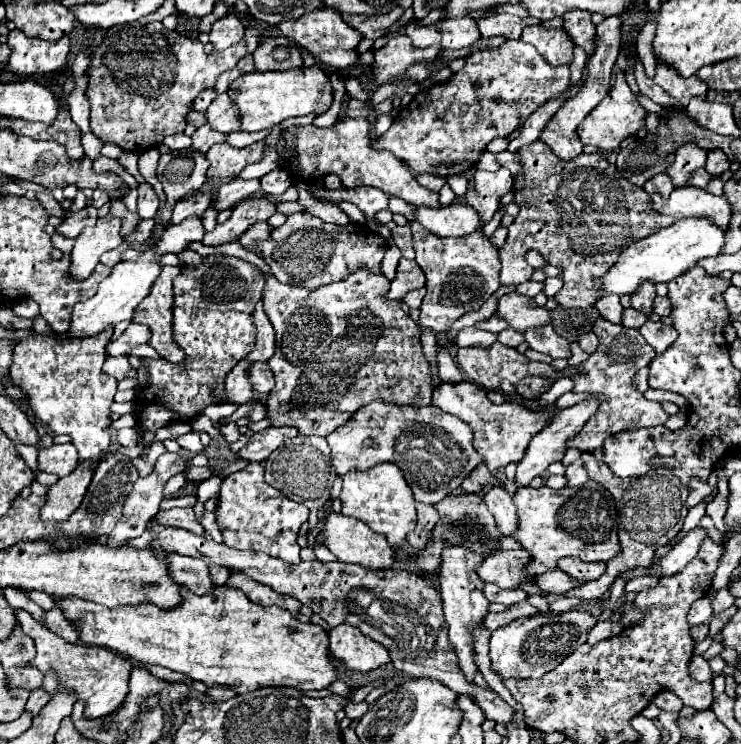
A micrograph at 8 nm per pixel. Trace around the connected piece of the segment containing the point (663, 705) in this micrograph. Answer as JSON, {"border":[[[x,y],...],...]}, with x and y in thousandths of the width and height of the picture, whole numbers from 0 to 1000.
{"border":[[[900,927],[889,930],[889,933],[881,938],[881,946],[884,946],[887,952],[897,954],[897,957],[916,957],[916,954],[922,952],[922,941],[914,938],[911,933],[900,930]]]}

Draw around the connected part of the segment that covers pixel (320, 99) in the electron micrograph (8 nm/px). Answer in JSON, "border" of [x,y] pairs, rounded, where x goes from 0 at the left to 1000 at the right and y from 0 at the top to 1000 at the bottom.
{"border":[[[433,89],[387,94],[387,97],[341,97],[325,99],[306,121],[306,129],[323,145],[325,175],[350,177],[368,172],[387,159],[412,156],[412,153],[436,153],[447,142],[449,121],[444,102]]]}

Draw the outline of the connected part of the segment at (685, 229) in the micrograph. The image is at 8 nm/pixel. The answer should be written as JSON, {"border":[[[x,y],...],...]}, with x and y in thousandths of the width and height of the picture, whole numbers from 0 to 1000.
{"border":[[[919,293],[911,301],[892,306],[889,312],[854,325],[846,336],[841,336],[835,352],[816,368],[814,390],[808,398],[830,392],[830,395],[854,395],[865,376],[879,376],[884,382],[903,379],[914,368],[935,360],[946,347],[970,344],[978,331],[978,312],[960,293]]]}

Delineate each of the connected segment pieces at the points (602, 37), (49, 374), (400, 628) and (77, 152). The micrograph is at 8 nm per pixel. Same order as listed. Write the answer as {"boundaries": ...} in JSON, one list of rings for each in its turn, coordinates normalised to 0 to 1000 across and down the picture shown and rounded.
{"boundaries":[[[[816,24],[808,35],[806,35],[806,46],[803,46],[803,67],[792,81],[792,105],[784,116],[784,121],[776,126],[776,132],[765,134],[752,153],[735,167],[735,172],[730,175],[730,188],[735,194],[744,196],[744,202],[749,202],[749,207],[757,215],[771,215],[779,207],[784,207],[787,202],[787,191],[779,183],[779,169],[787,164],[787,159],[819,129],[822,124],[822,110],[825,110],[825,97],[830,89],[830,81],[835,75],[835,56],[838,56],[838,27],[835,24]]],[[[144,441],[123,454],[88,454],[74,457],[69,452],[53,452],[45,449],[36,457],[28,457],[18,470],[18,492],[12,497],[18,519],[28,522],[36,530],[36,540],[42,554],[61,567],[74,583],[93,583],[96,597],[107,608],[107,621],[120,618],[123,626],[134,621],[134,616],[147,605],[150,597],[150,543],[152,532],[158,527],[158,511],[139,503],[139,487],[142,487],[142,465],[150,457],[152,441]]],[[[201,704],[201,710],[212,715],[212,723],[204,731],[206,737],[242,742],[250,747],[266,747],[274,750],[279,758],[296,758],[328,769],[344,782],[366,788],[371,796],[393,798],[406,812],[417,815],[425,825],[430,825],[444,844],[452,844],[457,839],[474,839],[501,860],[517,866],[525,874],[528,890],[538,903],[547,903],[555,911],[584,911],[590,917],[598,917],[598,922],[609,925],[617,933],[638,933],[655,962],[671,973],[682,976],[695,968],[695,954],[682,941],[676,941],[668,930],[633,919],[625,911],[617,895],[614,874],[603,860],[595,798],[574,777],[568,777],[565,769],[547,766],[538,761],[525,766],[495,766],[484,758],[468,758],[457,753],[447,758],[420,753],[387,761],[377,755],[377,750],[360,747],[355,742],[314,739],[304,731],[277,726],[274,720],[266,720],[250,710],[212,704]]],[[[99,99],[90,102],[85,113],[85,124],[80,129],[80,153],[72,161],[72,167],[58,167],[58,164],[36,164],[36,161],[12,161],[9,175],[15,175],[23,183],[39,183],[47,188],[74,188],[90,199],[90,210],[96,215],[109,215],[115,210],[112,194],[109,194],[109,175],[107,169],[96,161],[93,153],[93,126],[101,118]]]]}

